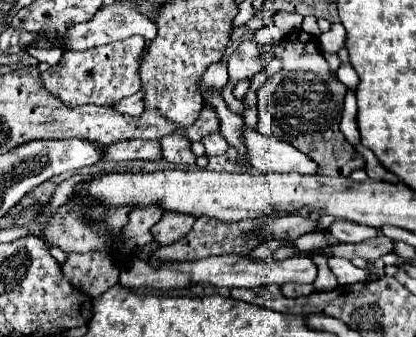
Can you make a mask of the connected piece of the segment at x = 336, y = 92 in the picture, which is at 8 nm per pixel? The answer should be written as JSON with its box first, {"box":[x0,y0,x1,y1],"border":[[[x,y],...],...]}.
{"box":[258,32,364,176],"border":[[[300,32],[284,40],[280,46],[274,46],[272,52],[278,58],[282,58],[284,68],[272,74],[258,90],[258,132],[286,140],[294,148],[308,154],[312,160],[316,160],[318,174],[350,176],[350,172],[364,168],[364,158],[352,148],[352,144],[348,144],[348,140],[338,128],[338,120],[342,118],[342,98],[346,96],[346,86],[342,86],[342,82],[330,72],[328,62],[318,52],[318,42],[312,36]]]}

